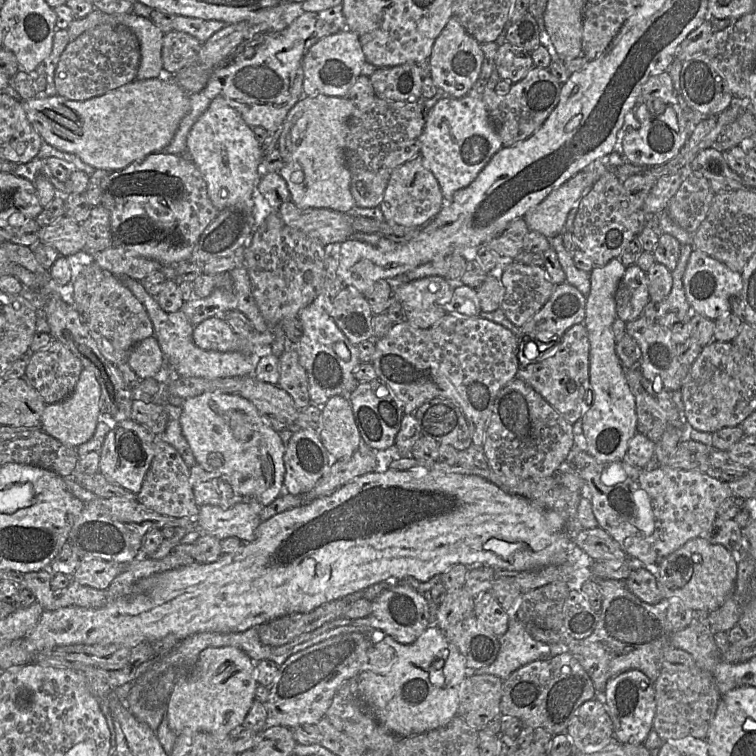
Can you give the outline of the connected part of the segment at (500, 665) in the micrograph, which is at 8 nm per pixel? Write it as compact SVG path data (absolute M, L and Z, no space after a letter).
M516 617L509 618L507 632L498 640L500 646L496 660L489 666L474 670L473 674L491 674L504 682L522 666L549 658L550 645L533 639Z

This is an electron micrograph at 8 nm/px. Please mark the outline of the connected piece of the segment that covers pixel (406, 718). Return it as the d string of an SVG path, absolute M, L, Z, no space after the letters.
M429 626L417 638L415 642L409 645L400 644L387 635L384 636L382 640L385 642L385 644L389 645L394 650L394 662L390 670L383 674L376 674L374 672L363 672L357 678L360 696L362 697L369 711L373 714L378 723L400 738L408 738L414 735L424 734L446 725L453 717L457 715L459 707L460 686L464 679L469 675L469 669L466 666L466 660L464 656L461 655L458 648L445 637L444 631L442 631L438 626Z

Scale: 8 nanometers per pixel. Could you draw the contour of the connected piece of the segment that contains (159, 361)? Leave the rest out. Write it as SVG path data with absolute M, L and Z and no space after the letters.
M155 336L138 342L129 351L127 362L140 379L156 377L165 365L165 358Z

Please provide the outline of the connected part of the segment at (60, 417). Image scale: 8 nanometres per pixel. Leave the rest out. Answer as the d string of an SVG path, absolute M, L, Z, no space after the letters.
M83 367L74 391L60 402L46 404L39 422L40 429L62 444L77 448L95 432L100 415L100 394L101 389L95 374Z

